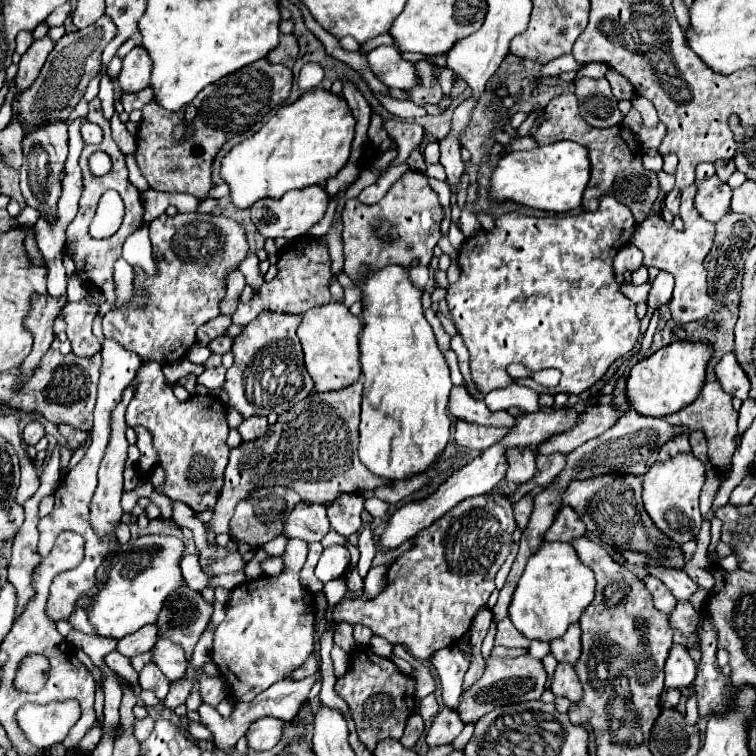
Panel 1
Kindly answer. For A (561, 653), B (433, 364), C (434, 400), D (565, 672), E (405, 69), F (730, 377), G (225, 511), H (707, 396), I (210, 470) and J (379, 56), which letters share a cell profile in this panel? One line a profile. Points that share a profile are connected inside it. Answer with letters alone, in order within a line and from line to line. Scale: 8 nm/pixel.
A
B C
D
E J
F
G
H
I

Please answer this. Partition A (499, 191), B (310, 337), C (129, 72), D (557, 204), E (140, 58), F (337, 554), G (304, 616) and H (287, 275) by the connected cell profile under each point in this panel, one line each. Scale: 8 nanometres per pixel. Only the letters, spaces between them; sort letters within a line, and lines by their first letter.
A D
B
C E
F
G
H

